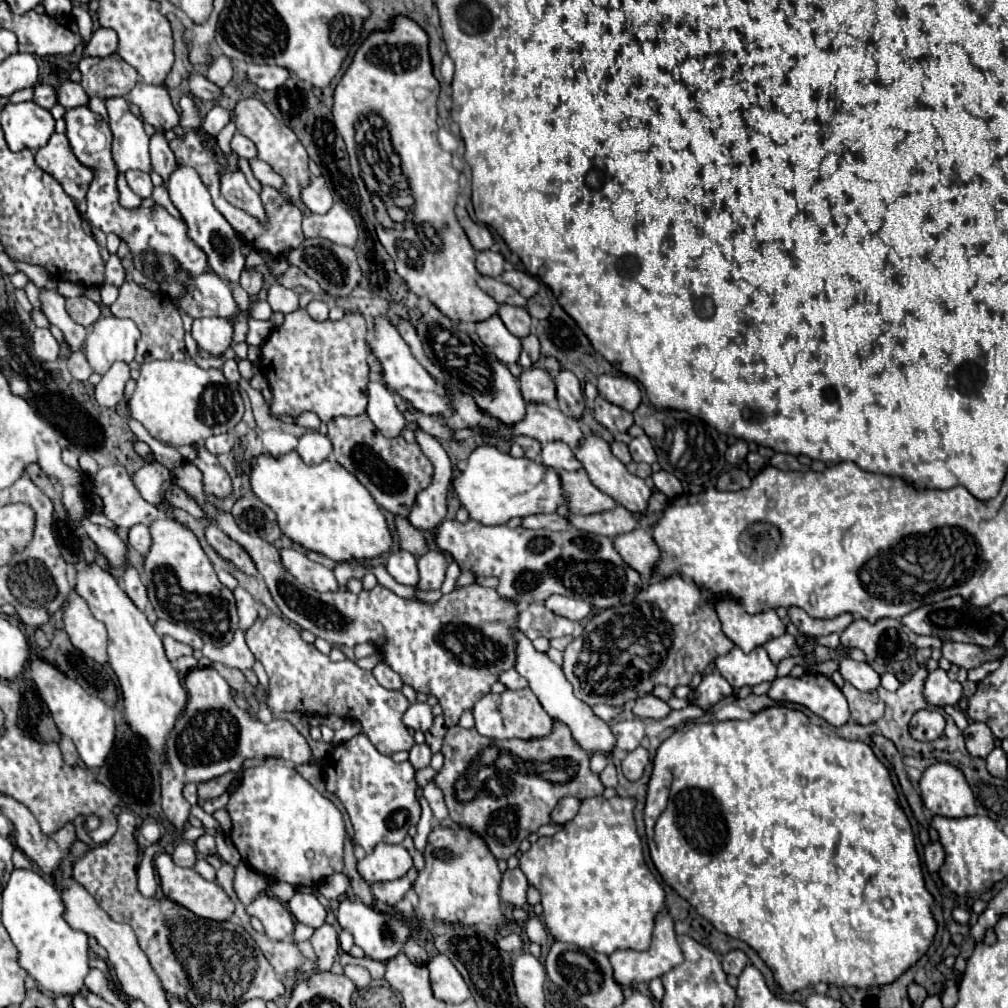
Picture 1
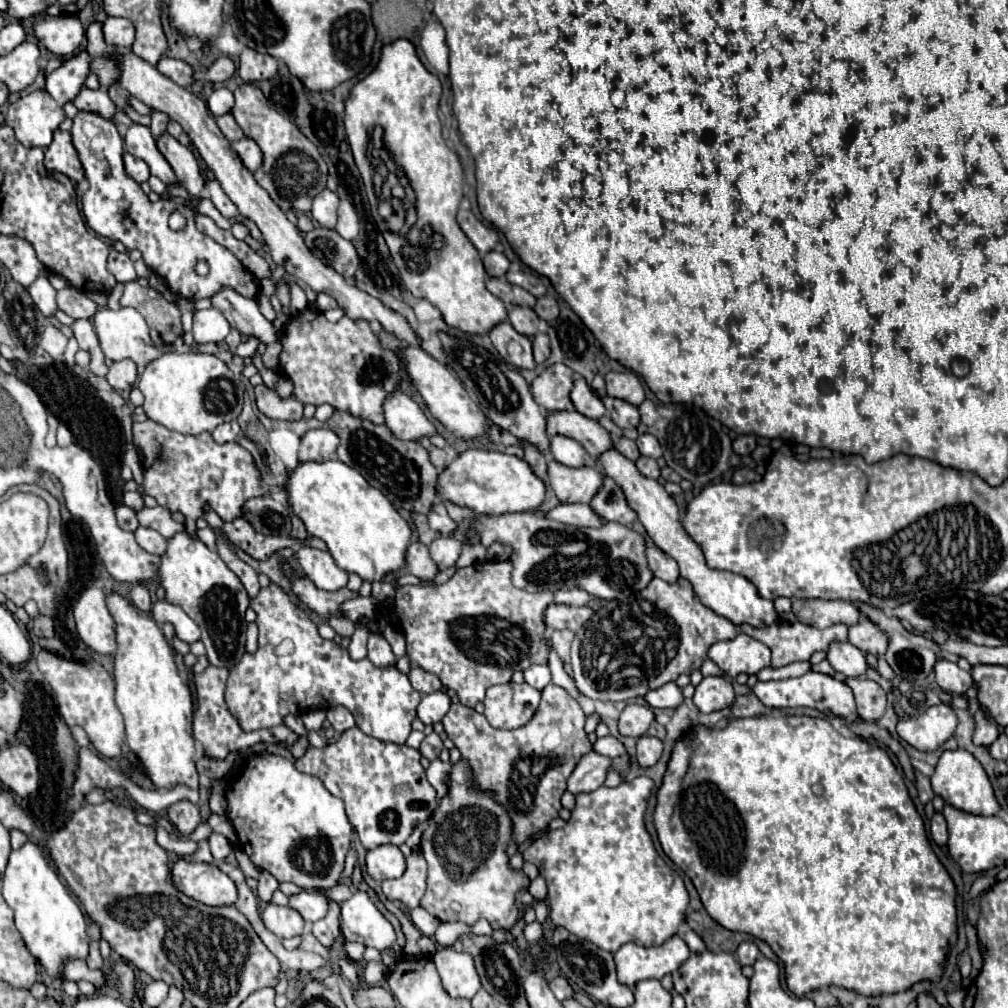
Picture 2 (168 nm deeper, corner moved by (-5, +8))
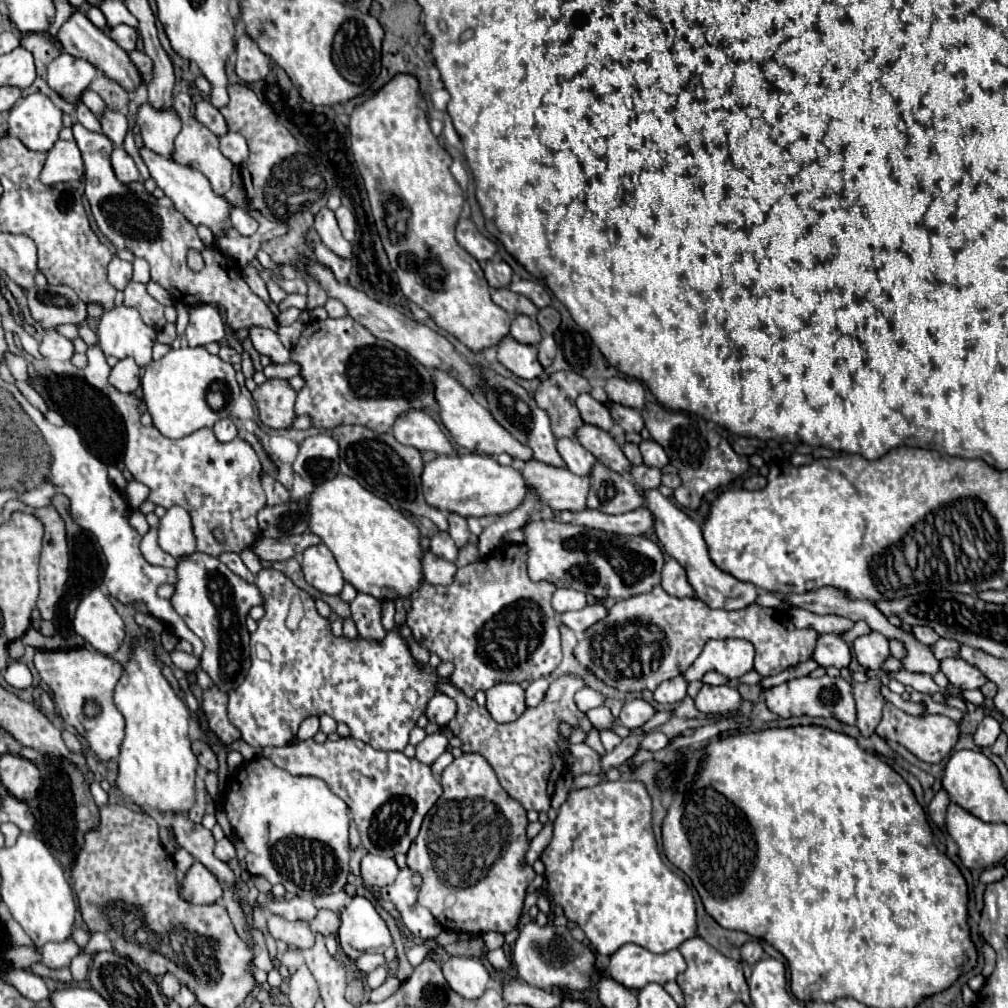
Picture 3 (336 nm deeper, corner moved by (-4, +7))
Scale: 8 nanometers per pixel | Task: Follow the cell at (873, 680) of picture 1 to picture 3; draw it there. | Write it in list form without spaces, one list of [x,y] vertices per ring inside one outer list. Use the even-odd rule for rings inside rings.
[[[825,633],[825,635],[819,635],[811,659],[817,661],[821,667],[833,665],[833,667],[841,669],[841,667],[849,667],[851,649],[839,635]]]

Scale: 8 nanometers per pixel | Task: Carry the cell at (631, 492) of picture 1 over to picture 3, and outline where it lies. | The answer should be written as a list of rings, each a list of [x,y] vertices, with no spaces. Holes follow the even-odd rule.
[[[657,489],[651,491],[643,491],[647,497],[647,507],[653,511],[655,517],[655,533],[663,545],[663,551],[669,553],[671,557],[675,557],[687,571],[689,583],[695,589],[695,595],[705,601],[707,605],[713,605],[713,609],[743,609],[745,605],[755,603],[757,599],[757,587],[745,581],[735,579],[731,573],[721,571],[709,557],[707,551],[707,543],[703,539],[701,527],[687,515],[683,513],[675,503],[671,503],[667,497],[663,497]]]

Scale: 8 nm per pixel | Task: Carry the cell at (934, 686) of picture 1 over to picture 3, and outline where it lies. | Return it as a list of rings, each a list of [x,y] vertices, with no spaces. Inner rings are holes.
[[[955,657],[943,659],[941,671],[947,675],[949,683],[953,683],[955,687],[961,687],[961,689],[979,689],[989,681],[977,667],[969,665],[963,659],[955,659]]]

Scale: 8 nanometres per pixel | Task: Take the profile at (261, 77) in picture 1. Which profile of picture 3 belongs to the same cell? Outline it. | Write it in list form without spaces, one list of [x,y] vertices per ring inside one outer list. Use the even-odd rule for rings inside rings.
[[[243,35],[237,39],[237,75],[245,83],[255,83],[259,79],[265,79],[269,73],[269,57],[257,47],[257,43]]]

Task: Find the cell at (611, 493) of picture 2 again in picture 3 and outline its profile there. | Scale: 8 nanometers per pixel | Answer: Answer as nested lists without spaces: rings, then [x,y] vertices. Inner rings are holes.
[[[601,461],[593,465],[591,487],[587,497],[589,509],[617,515],[633,511],[641,505],[645,505],[645,495],[641,495],[633,479],[625,479],[617,471],[605,467]]]

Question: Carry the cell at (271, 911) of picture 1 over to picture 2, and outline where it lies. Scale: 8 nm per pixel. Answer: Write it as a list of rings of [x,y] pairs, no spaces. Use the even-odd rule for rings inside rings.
[[[268,902],[262,910],[262,920],[270,932],[274,932],[280,938],[292,938],[304,932],[304,920],[302,916],[292,910],[290,906],[276,906]]]

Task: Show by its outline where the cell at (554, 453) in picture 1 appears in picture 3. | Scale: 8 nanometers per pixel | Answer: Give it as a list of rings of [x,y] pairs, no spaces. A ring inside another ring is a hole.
[[[559,439],[557,441],[557,451],[567,463],[567,469],[573,471],[575,475],[589,475],[591,467],[595,463],[595,457],[577,441],[577,439]]]

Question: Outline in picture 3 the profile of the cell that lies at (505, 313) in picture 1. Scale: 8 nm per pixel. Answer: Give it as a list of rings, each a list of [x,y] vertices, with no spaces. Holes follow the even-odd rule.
[[[517,315],[511,325],[511,337],[525,345],[537,345],[541,341],[541,327],[535,317]]]

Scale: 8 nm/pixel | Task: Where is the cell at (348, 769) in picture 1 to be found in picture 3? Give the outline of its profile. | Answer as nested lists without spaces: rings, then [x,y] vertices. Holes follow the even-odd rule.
[[[343,737],[339,741],[327,739],[325,743],[307,739],[281,749],[265,747],[263,757],[271,759],[277,767],[289,771],[291,775],[323,779],[327,787],[351,809],[361,833],[361,845],[373,855],[391,859],[399,853],[405,855],[419,833],[425,813],[441,797],[441,783],[433,777],[429,765],[409,759],[399,751],[377,751],[353,737]]]

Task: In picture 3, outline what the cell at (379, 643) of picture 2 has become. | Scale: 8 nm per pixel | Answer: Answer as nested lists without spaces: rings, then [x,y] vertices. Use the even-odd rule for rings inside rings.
[[[357,593],[357,597],[351,601],[351,617],[361,637],[373,641],[381,641],[385,637],[387,631],[381,625],[381,609],[383,603],[365,593]]]

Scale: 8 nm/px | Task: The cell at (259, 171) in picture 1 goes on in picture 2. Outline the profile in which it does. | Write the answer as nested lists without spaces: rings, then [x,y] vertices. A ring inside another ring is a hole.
[[[244,138],[244,140],[238,140],[238,142],[232,142],[232,148],[238,152],[238,156],[242,158],[244,166],[252,172],[256,172],[262,162],[264,162],[264,156],[262,156],[262,150],[258,148],[258,144],[250,138]]]

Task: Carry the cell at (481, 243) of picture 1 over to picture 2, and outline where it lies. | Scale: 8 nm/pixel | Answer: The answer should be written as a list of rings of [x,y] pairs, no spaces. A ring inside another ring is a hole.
[[[458,210],[458,224],[480,254],[490,252],[498,242],[498,232],[482,224],[470,210]]]

